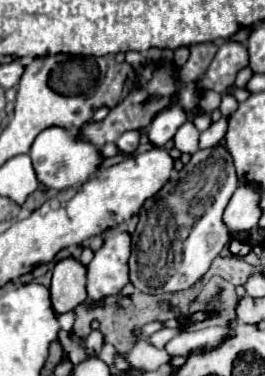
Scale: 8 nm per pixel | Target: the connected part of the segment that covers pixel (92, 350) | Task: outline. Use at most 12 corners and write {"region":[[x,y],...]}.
{"region":[[93,330],[85,338],[89,356],[99,356],[103,346],[103,334]]}

